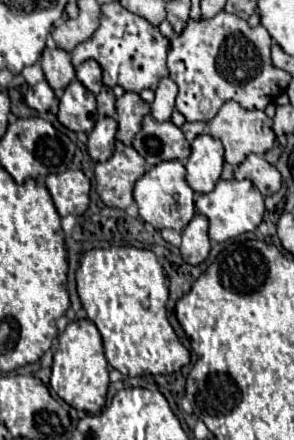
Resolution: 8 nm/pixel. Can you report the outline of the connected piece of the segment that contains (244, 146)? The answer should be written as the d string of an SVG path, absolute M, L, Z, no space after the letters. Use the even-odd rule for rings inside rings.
M227 101L207 125L209 125L209 133L221 139L225 147L225 161L231 163L233 167L237 167L249 153L263 155L273 147L273 141L275 141L275 133L271 129L273 121L265 115L265 111L249 111L235 101Z

